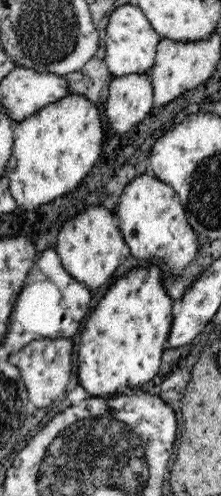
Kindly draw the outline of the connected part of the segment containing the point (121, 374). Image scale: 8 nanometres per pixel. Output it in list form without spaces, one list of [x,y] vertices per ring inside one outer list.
[[[143,264],[141,268],[133,269],[118,281],[112,282],[99,304],[92,310],[92,314],[82,327],[78,343],[78,382],[88,397],[94,395],[102,399],[112,398],[121,388],[136,387],[156,377],[162,365],[173,322],[172,298],[166,294],[163,280],[158,264]]]

